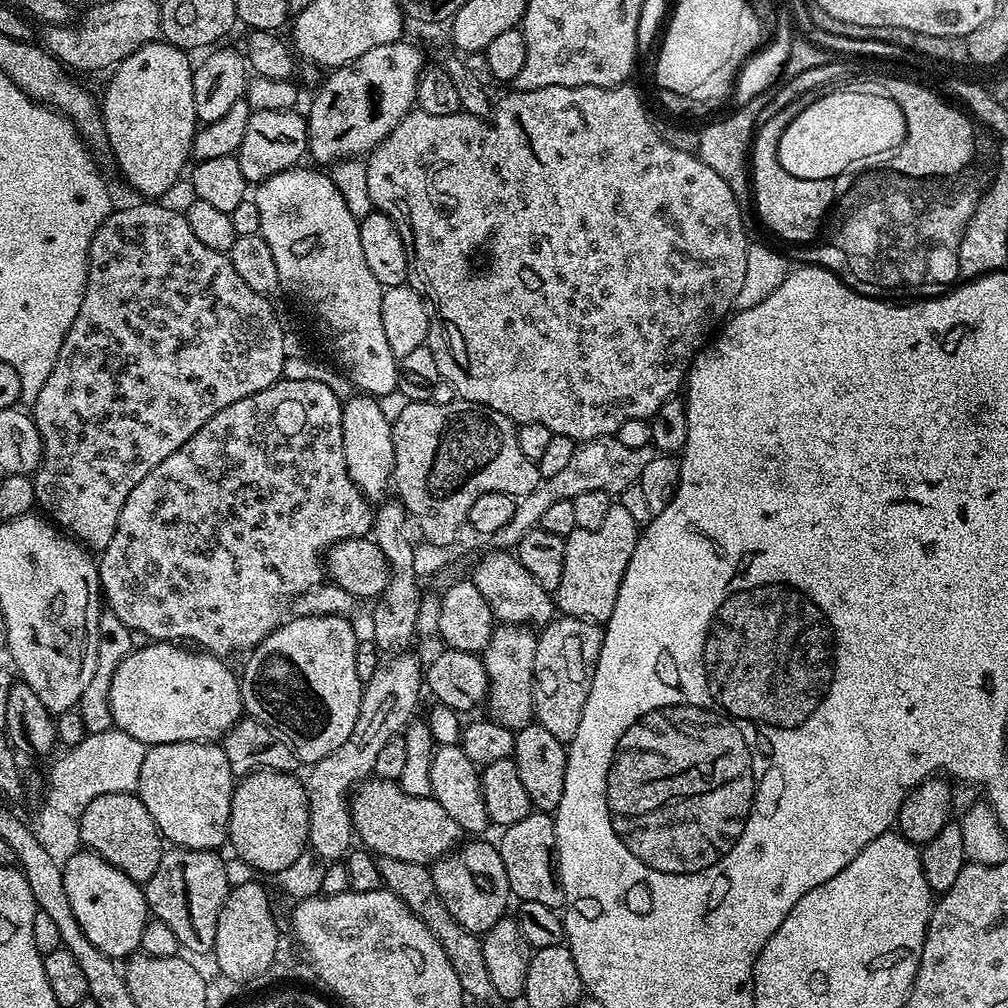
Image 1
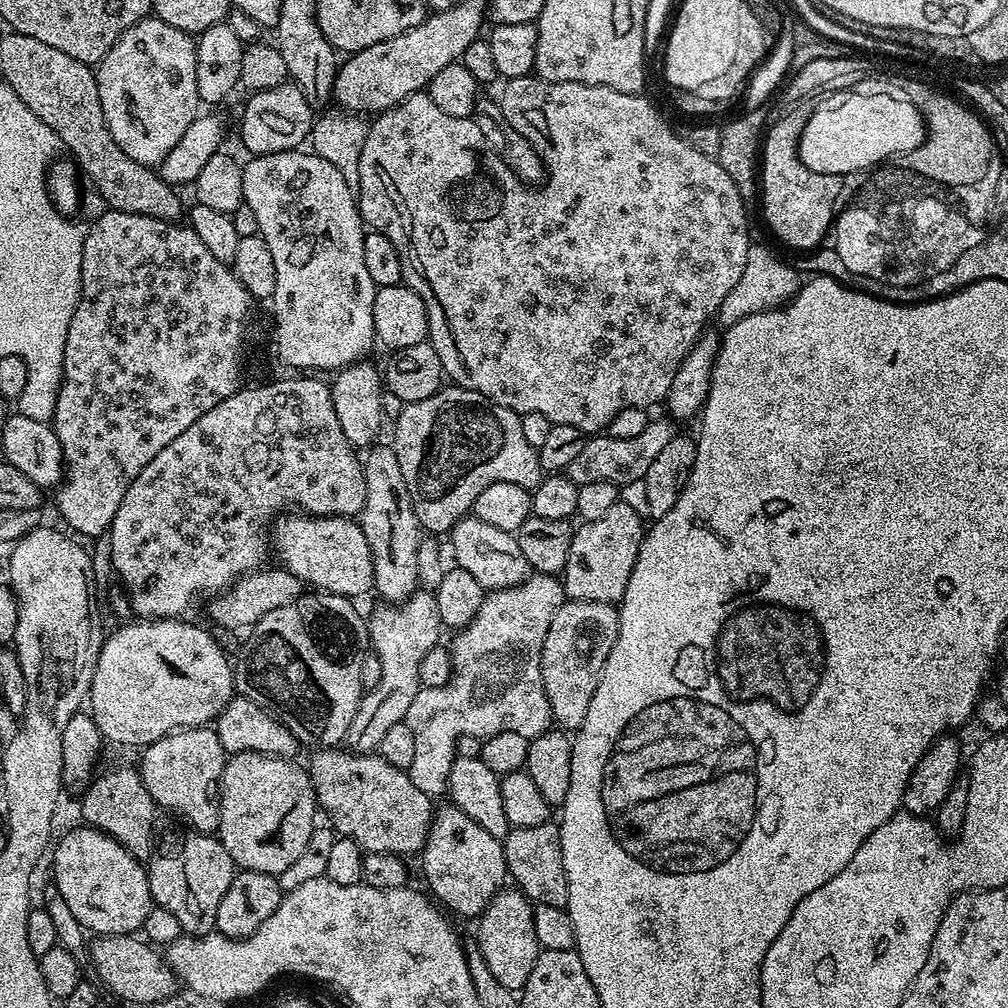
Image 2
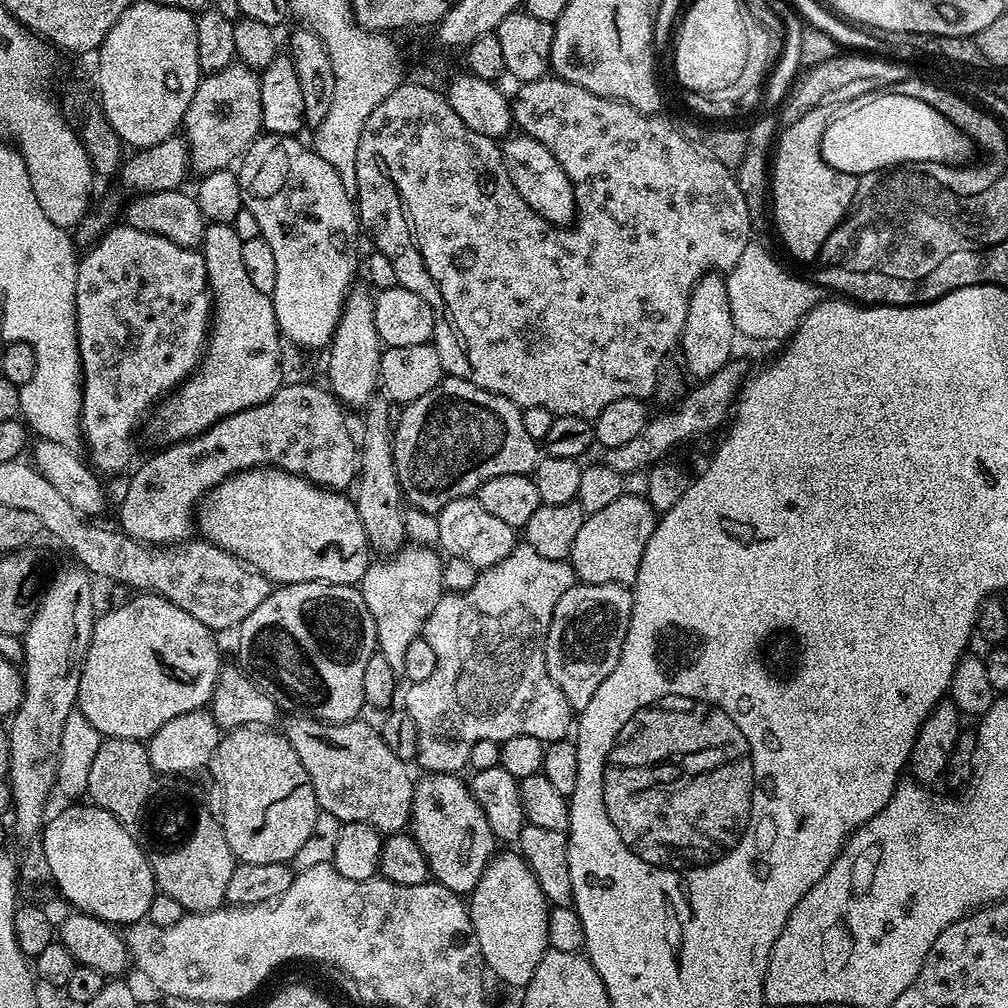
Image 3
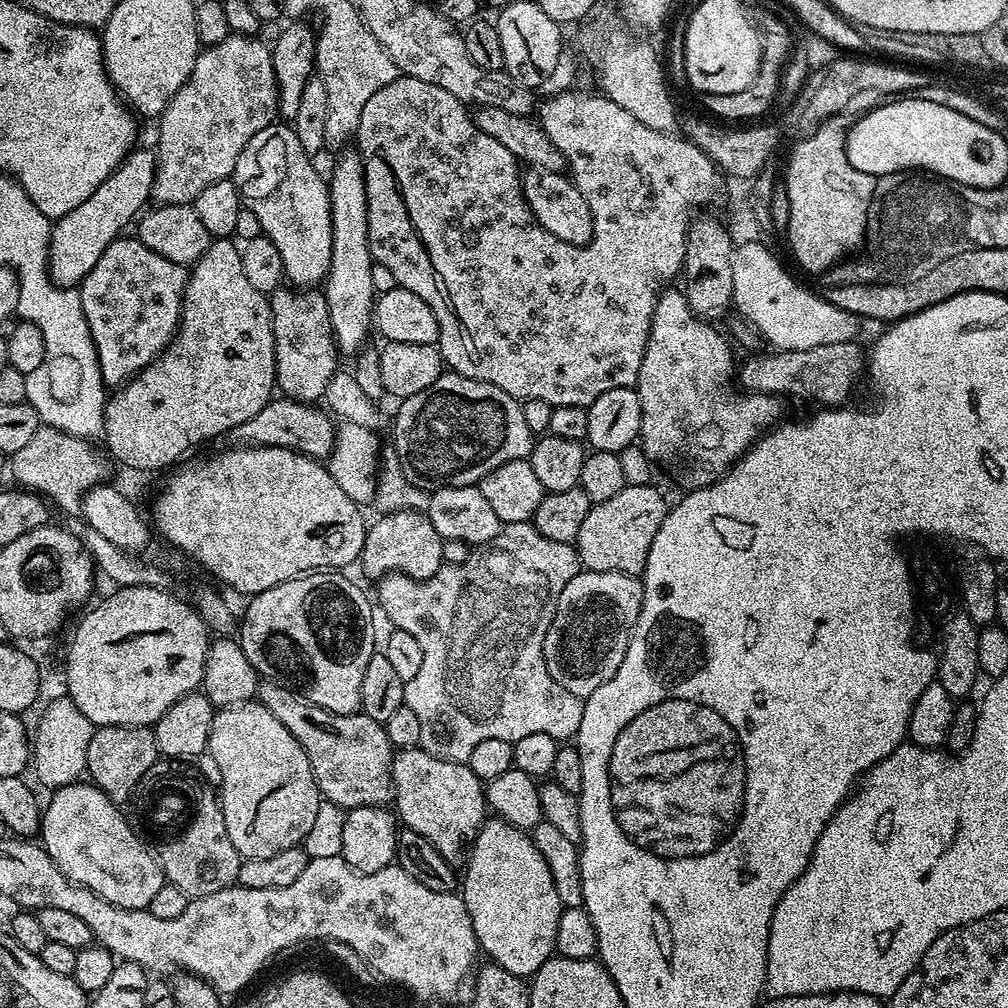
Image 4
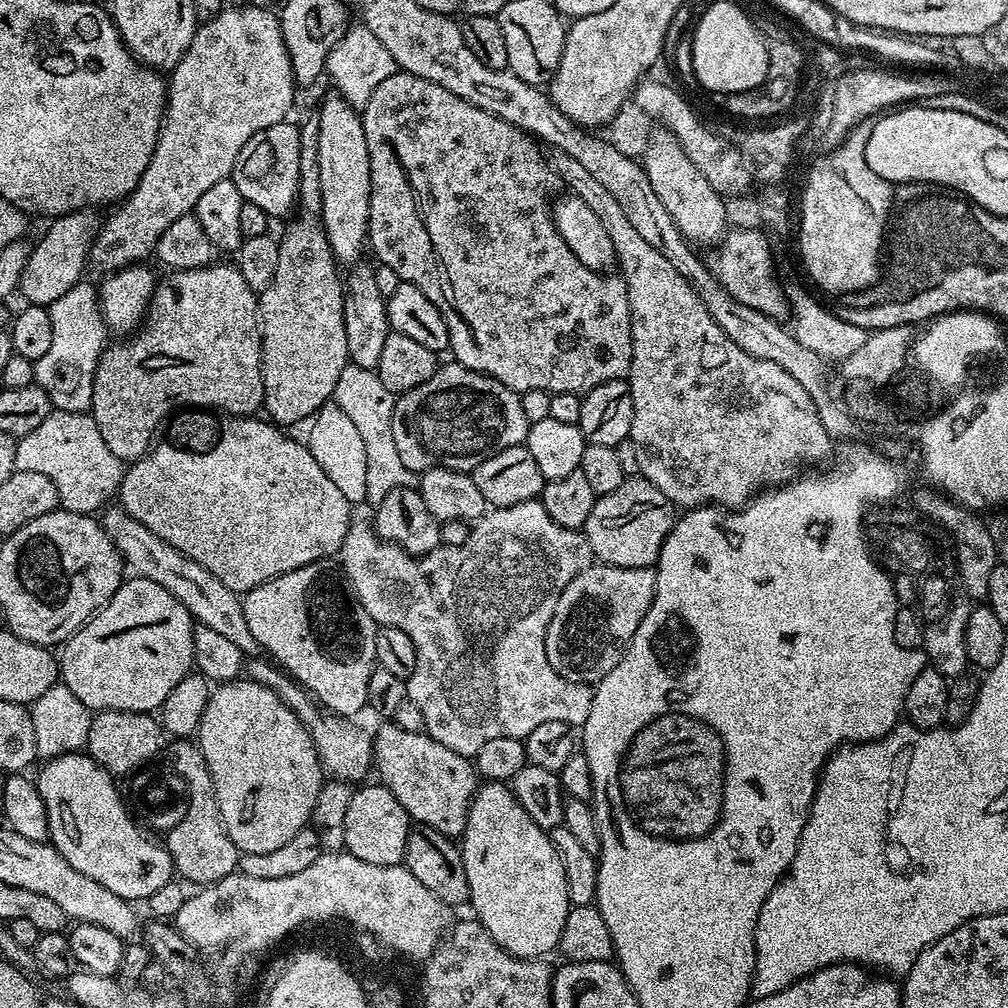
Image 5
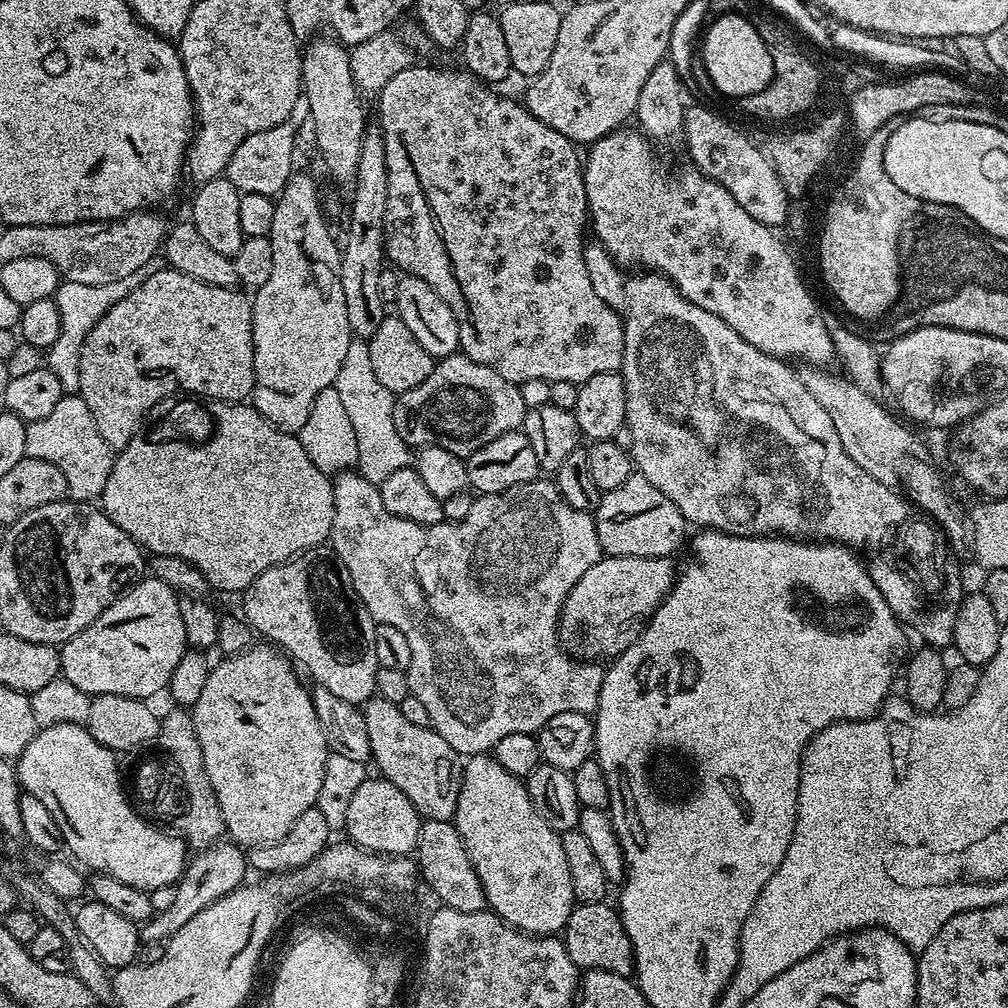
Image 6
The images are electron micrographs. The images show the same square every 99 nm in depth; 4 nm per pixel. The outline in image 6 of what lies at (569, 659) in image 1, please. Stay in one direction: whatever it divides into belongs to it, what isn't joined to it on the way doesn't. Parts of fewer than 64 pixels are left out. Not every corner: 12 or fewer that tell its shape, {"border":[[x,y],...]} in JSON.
{"border":[[604,556],[570,590],[560,642],[615,658],[676,583],[666,556]]}

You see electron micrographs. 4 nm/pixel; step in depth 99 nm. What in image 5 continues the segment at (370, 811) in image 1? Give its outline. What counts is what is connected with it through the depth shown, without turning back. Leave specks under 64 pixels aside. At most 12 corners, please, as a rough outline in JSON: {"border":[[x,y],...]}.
{"border":[[249,657],[247,679],[303,722],[321,767],[350,784],[373,765],[370,732],[324,711],[292,676]]}

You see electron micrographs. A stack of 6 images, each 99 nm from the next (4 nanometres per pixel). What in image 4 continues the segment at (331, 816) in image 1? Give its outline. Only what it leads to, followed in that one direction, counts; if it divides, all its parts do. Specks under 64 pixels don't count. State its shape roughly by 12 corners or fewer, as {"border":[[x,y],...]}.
{"border":[[423,511],[386,512],[367,525],[358,568],[428,580],[444,539]]}

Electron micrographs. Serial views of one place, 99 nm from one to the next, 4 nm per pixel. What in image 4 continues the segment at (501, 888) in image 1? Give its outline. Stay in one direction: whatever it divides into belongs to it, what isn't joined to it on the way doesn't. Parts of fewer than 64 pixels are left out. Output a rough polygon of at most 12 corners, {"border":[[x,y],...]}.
{"border":[[419,746],[392,757],[399,823],[463,865],[486,788]]}

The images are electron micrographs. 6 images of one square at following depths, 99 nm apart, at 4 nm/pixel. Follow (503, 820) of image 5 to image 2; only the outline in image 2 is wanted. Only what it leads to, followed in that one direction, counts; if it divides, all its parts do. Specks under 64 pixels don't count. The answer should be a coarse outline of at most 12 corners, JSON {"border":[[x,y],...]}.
{"border":[[496,893],[478,917],[475,947],[515,993],[542,951],[532,901]]}

